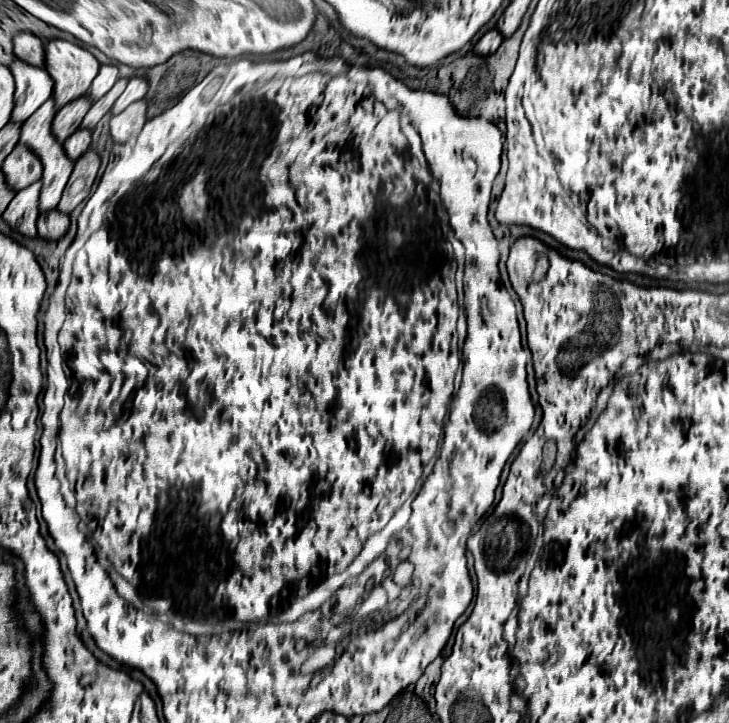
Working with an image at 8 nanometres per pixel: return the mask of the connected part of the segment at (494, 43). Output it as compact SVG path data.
M488 30L488 32L472 46L472 54L476 54L476 56L488 56L488 54L492 54L500 44L502 44L500 32L498 32L498 30Z

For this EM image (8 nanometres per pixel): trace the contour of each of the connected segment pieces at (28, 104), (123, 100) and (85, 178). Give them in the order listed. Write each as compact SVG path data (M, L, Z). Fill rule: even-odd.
M14 60L10 70L16 78L14 112L10 122L22 122L52 96L54 84L44 68L30 68L30 64L24 64L22 60Z
M132 78L132 80L126 84L124 92L118 96L118 100L112 104L110 112L112 112L112 114L120 114L128 104L132 104L132 102L136 102L136 100L142 100L144 94L146 94L146 90L148 90L148 82L146 82L144 78Z
M94 150L84 152L76 160L72 174L63 191L62 200L58 204L60 212L70 214L84 198L88 198L98 168L100 168L100 156Z

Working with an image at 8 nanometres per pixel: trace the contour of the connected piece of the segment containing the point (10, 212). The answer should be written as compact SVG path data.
M40 182L20 190L8 208L4 210L2 218L8 222L12 230L18 230L20 234L28 238L36 238L36 218L38 218L38 194L40 194Z

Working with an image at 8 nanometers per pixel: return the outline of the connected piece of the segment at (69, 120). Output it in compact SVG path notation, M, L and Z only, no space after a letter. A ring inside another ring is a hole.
M82 96L70 104L66 104L64 108L60 108L54 116L54 136L58 136L58 140L66 140L70 134L74 134L84 118L84 114L90 108L90 98Z

